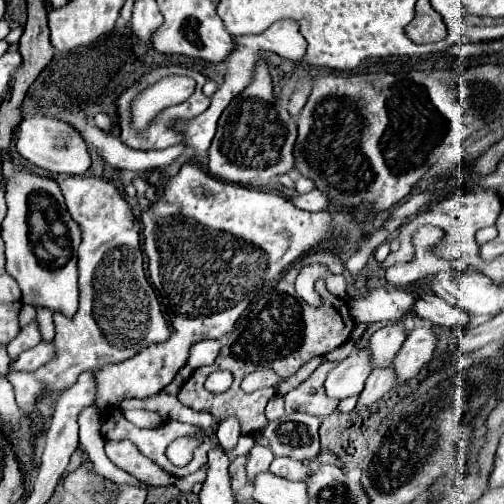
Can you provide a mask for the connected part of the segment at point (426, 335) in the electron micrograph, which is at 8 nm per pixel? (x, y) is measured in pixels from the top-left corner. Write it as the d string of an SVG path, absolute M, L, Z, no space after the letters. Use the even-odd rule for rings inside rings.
M429 324L415 326L393 360L397 382L401 384L401 382L413 378L433 358L435 346L437 346L437 334L435 334L433 326L429 326Z

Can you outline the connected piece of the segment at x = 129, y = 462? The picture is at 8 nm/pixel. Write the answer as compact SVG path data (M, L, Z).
M127 440L105 442L105 452L107 452L107 458L117 468L125 470L127 474L135 476L137 480L141 480L147 486L167 486L175 482L171 474L155 466L155 462L151 462L143 454L139 454L139 448L133 442L127 442Z

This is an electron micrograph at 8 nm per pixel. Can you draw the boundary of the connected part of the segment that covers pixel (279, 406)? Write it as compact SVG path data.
M275 395L265 408L265 416L268 421L279 419L285 413L284 400L280 395Z

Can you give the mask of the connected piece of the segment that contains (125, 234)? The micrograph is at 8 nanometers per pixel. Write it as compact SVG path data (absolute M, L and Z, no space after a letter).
M67 176L59 182L59 188L65 196L67 210L73 216L73 220L81 226L83 230L83 242L79 246L79 310L71 318L71 324L57 324L57 312L53 314L55 322L55 358L41 366L39 370L31 374L15 374L9 372L7 380L15 388L17 404L23 414L27 414L33 420L35 430L41 428L41 414L35 408L35 398L41 394L43 388L49 388L53 394L67 390L75 384L77 376L85 370L97 370L107 364L119 364L125 362L127 358L139 354L149 344L165 342L171 332L167 326L167 320L161 312L159 300L155 296L153 286L147 282L145 270L143 270L143 254L141 254L141 222L133 216L131 206L123 198L123 194L107 181L95 176Z

